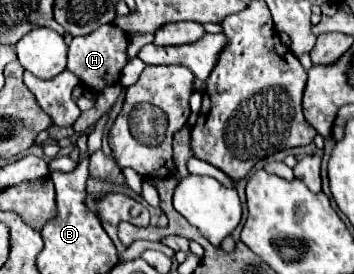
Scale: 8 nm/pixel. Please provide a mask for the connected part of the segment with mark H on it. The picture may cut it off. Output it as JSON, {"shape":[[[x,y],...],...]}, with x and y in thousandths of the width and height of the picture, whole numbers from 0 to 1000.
{"shape":[[[294,88],[260,124],[203,139],[192,168],[192,255],[226,285],[226,307],[277,350],[299,314],[322,314],[339,299],[345,248],[362,226],[362,124],[328,88]]]}

